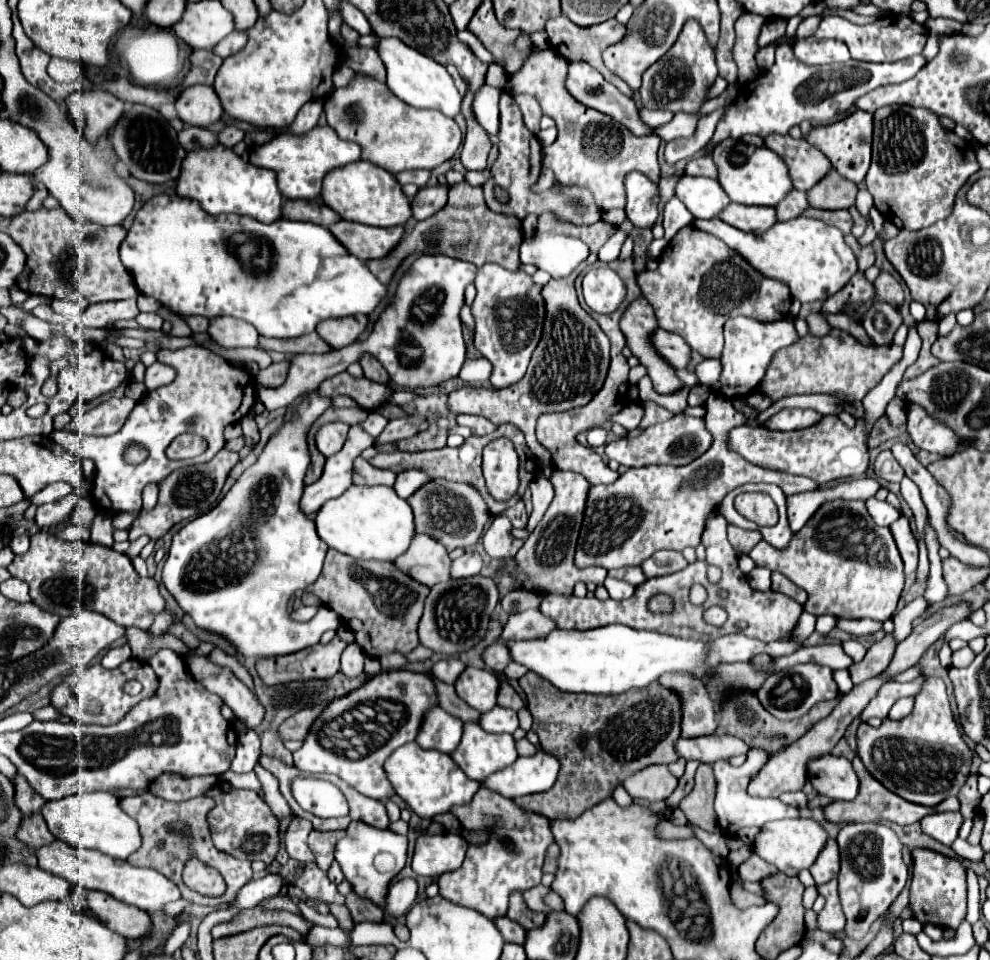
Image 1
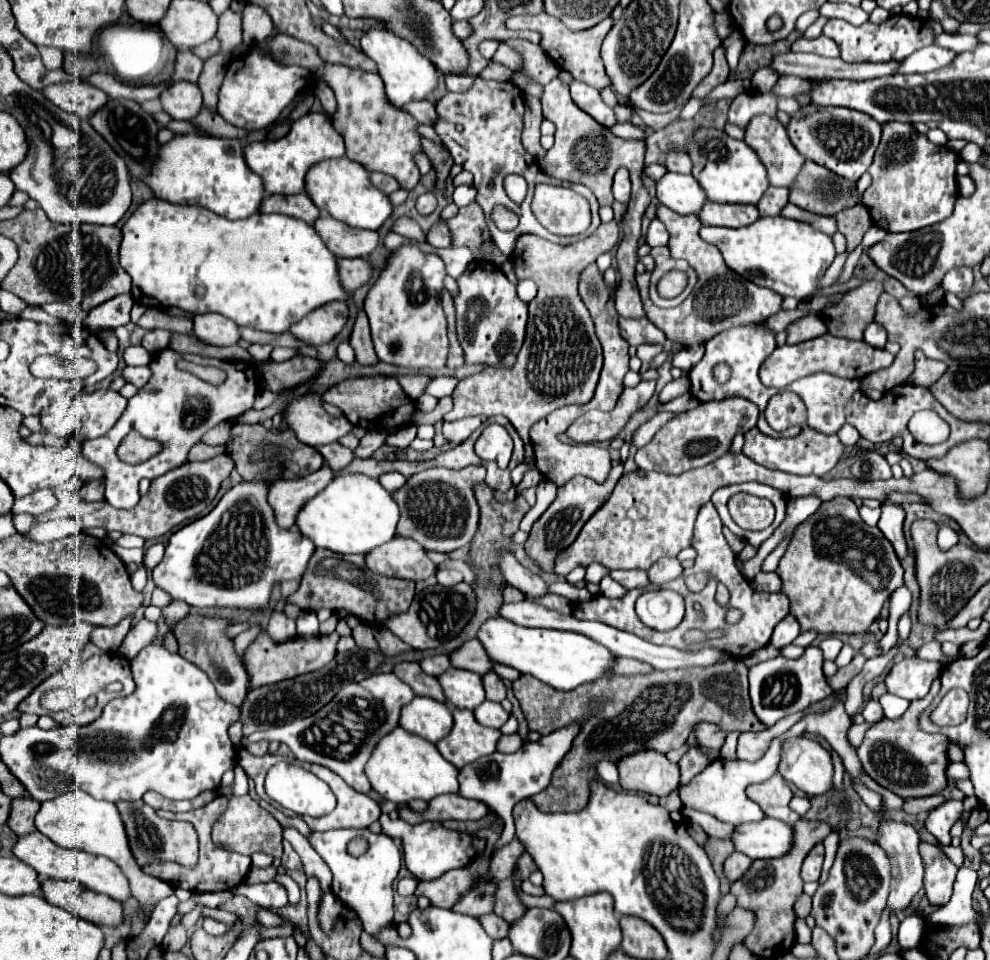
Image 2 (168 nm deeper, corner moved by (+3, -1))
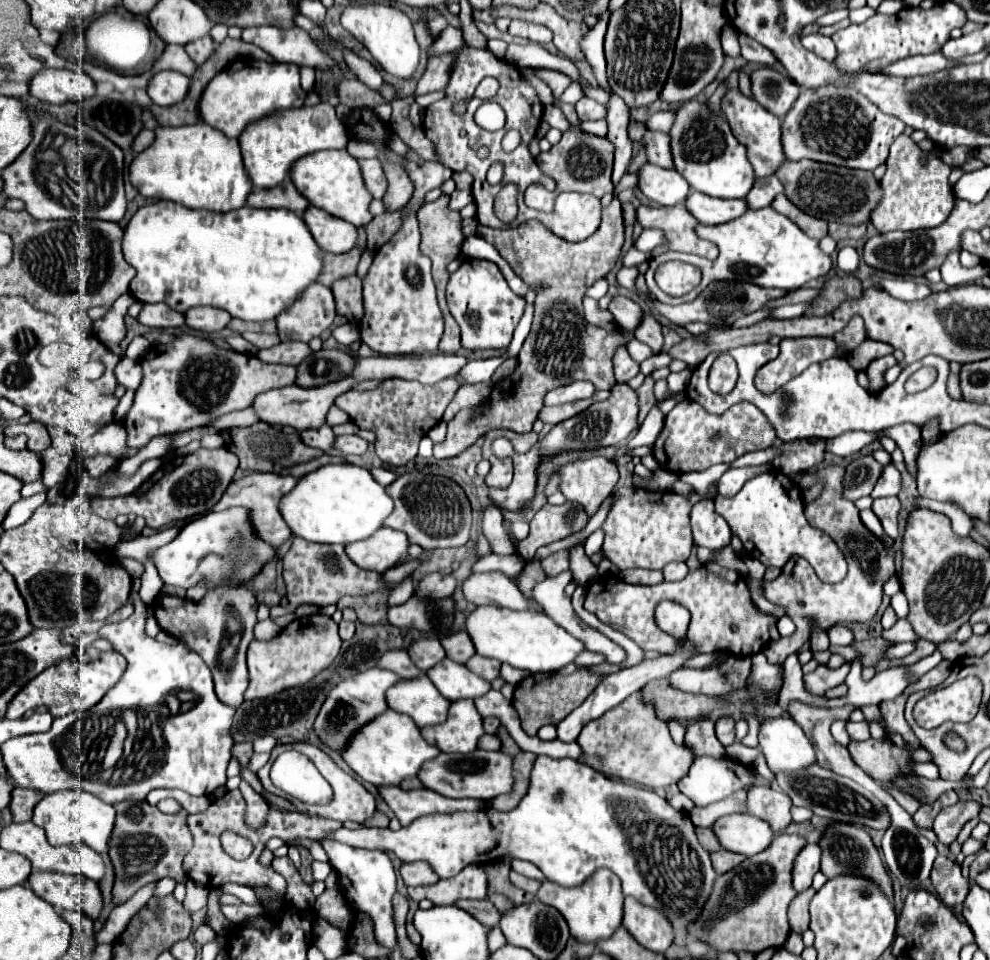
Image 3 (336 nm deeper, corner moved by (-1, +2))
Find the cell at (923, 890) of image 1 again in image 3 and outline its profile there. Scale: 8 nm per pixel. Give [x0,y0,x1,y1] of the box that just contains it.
[931,856,971,906]

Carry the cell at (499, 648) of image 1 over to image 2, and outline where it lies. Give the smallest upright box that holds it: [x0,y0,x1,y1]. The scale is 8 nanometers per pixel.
[449,639,495,675]

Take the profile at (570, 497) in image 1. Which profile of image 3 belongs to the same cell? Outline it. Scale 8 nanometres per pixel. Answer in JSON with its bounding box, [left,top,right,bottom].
[517,502,587,560]

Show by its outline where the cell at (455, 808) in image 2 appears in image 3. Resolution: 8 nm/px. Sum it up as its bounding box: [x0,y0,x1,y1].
[379,786,483,826]

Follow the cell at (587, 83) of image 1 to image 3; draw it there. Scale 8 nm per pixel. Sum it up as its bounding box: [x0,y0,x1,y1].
[575,98,605,120]

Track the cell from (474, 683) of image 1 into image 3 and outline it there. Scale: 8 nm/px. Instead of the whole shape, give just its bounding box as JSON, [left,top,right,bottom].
[427,658,491,702]

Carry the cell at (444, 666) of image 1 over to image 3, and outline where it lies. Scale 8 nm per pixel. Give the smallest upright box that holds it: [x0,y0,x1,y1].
[407,638,445,672]

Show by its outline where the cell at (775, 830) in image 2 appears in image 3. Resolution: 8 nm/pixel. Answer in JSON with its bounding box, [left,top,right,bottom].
[713,814,773,856]

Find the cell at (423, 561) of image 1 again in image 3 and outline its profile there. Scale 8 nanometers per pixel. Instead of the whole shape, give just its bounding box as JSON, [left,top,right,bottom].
[345,528,409,572]

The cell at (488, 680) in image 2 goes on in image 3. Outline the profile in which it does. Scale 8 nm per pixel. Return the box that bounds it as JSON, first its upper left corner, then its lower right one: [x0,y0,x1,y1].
[465,656,501,682]

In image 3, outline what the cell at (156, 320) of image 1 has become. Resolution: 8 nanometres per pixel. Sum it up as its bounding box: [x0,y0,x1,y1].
[137,302,185,328]

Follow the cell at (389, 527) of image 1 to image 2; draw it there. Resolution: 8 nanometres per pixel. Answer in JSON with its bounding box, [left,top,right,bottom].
[297,475,399,555]

